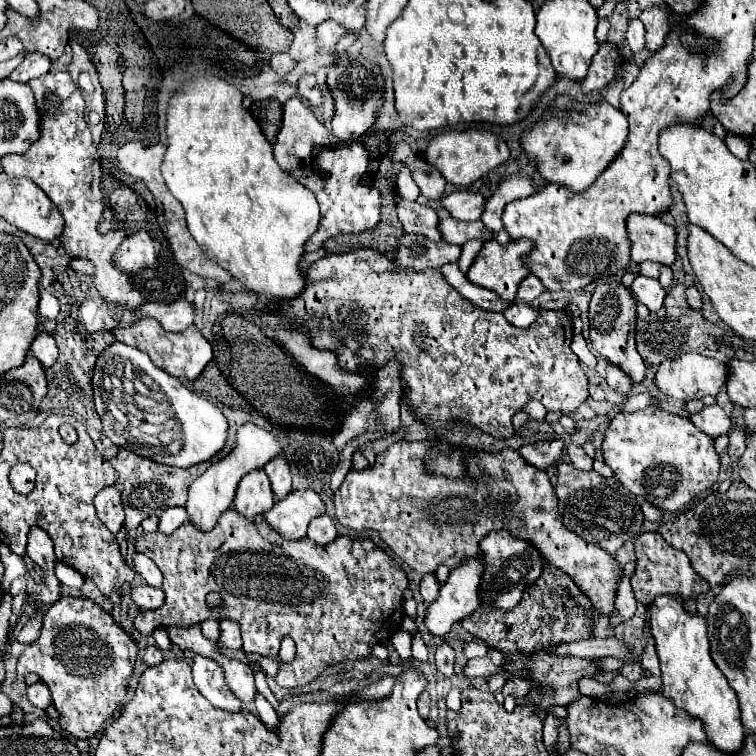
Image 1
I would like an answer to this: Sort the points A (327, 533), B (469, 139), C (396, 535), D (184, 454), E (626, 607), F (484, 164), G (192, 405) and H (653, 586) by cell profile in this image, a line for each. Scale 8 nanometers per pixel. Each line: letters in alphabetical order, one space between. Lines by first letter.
A
B F
C
D G
E
H

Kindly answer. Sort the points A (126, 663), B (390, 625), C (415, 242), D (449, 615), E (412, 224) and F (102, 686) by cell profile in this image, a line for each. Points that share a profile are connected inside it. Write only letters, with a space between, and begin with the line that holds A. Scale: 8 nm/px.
A F
B
C
D
E

